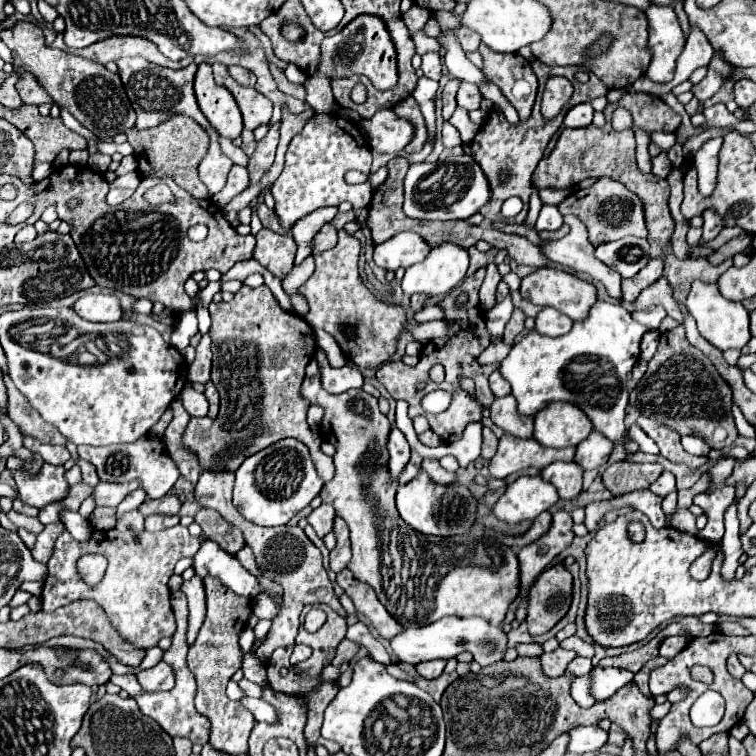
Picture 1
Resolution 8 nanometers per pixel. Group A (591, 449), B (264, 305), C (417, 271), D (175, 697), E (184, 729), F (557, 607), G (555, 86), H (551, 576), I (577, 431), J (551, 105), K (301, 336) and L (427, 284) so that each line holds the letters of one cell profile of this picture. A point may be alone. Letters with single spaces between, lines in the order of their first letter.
A
B K
C L
D E
F H
G J
I

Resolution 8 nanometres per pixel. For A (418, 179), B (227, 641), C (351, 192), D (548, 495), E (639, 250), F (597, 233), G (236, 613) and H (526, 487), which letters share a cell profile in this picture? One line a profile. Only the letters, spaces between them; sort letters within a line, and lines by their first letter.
A
B G
C
D H
E
F

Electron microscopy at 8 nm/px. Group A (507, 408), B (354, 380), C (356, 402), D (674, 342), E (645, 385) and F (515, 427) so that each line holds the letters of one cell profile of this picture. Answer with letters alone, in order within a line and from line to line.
A F
B
C
D E

